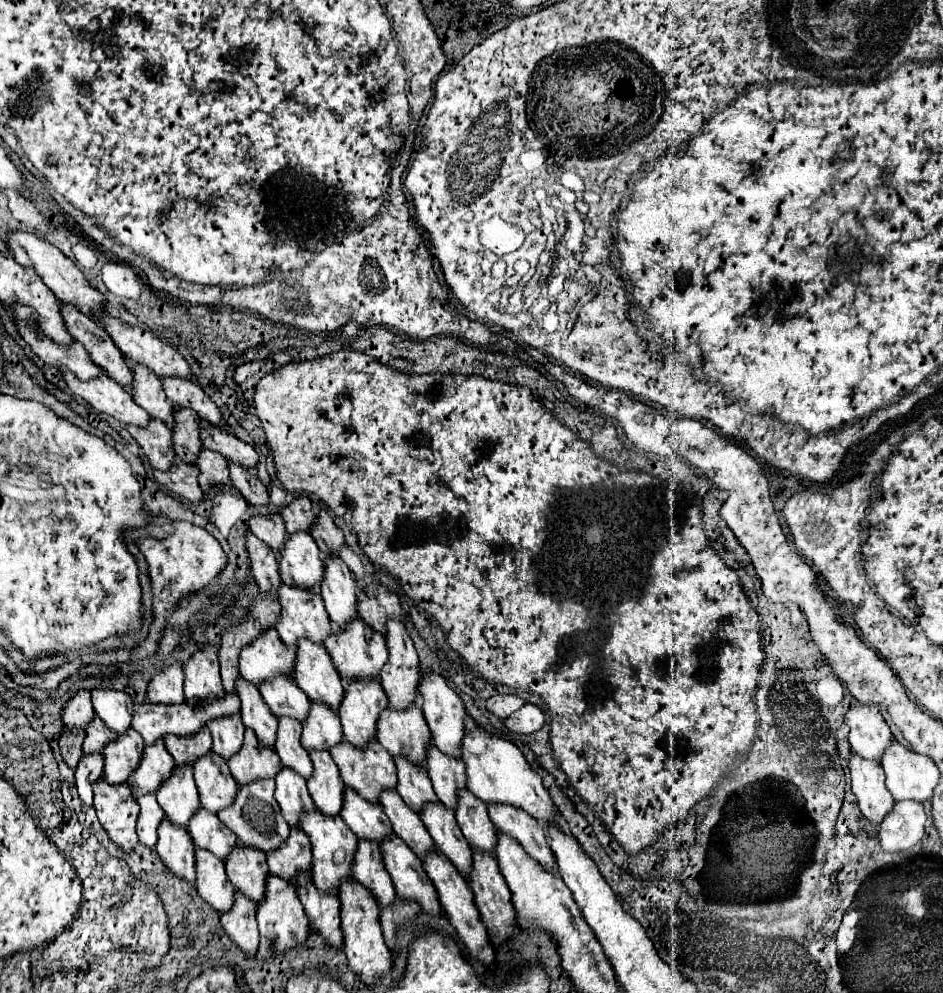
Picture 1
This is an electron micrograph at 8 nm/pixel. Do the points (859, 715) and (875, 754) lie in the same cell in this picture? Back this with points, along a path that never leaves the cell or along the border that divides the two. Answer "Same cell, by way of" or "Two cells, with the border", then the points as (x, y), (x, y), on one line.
Same cell, by way of (877, 743)

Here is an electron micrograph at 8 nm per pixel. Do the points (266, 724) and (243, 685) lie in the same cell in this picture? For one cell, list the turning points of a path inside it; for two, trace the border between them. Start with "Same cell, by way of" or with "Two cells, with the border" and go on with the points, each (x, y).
Same cell, by way of (259, 704)

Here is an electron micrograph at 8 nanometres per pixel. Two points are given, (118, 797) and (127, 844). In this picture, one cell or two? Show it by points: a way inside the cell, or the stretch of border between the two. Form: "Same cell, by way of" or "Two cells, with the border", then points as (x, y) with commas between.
Same cell, by way of (115, 833)

